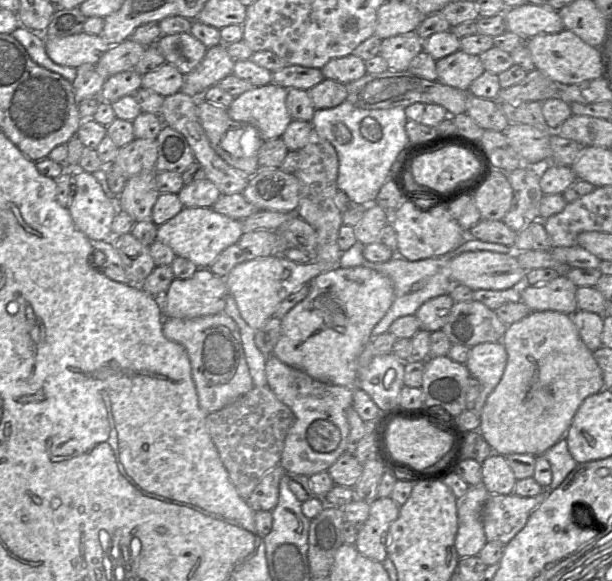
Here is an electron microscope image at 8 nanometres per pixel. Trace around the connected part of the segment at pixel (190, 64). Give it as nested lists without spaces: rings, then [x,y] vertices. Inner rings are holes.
[[[190,32],[162,35],[154,44],[164,56],[166,62],[174,65],[184,75],[193,71],[204,59],[207,46]]]

